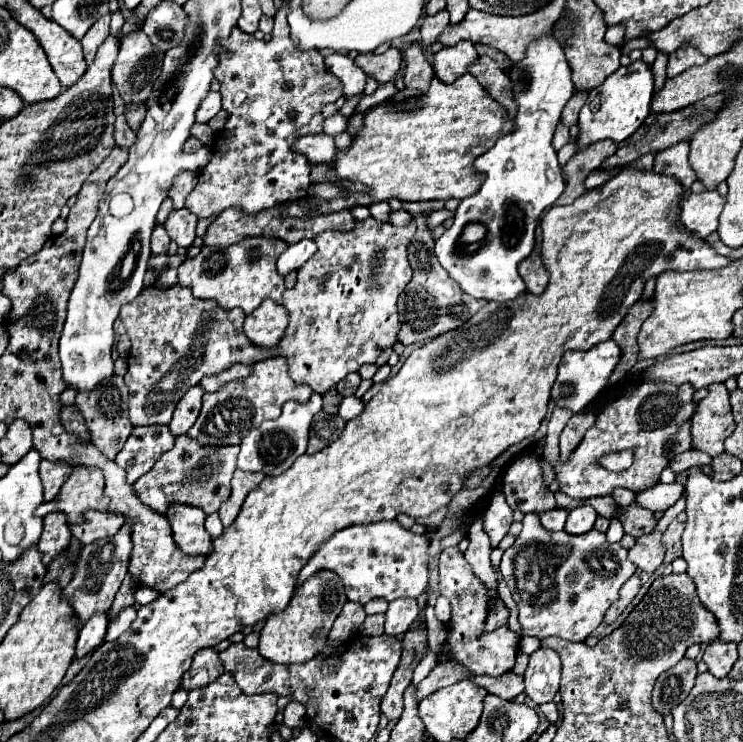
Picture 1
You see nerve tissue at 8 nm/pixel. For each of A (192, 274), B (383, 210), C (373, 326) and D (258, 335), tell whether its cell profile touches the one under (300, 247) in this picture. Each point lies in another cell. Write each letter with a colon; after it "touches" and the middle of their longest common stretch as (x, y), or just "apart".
A: touches (277, 260)
B: apart
C: touches (312, 255)
D: apart

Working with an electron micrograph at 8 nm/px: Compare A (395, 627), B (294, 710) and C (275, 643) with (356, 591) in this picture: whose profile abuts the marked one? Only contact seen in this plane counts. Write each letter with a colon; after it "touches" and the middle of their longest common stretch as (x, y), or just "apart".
A: touches (402, 597)
B: apart
C: touches (331, 571)

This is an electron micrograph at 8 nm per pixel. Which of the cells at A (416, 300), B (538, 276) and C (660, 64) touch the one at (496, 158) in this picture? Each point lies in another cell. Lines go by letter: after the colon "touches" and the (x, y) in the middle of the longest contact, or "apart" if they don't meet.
A: touches (454, 279)
B: touches (526, 257)
C: apart

